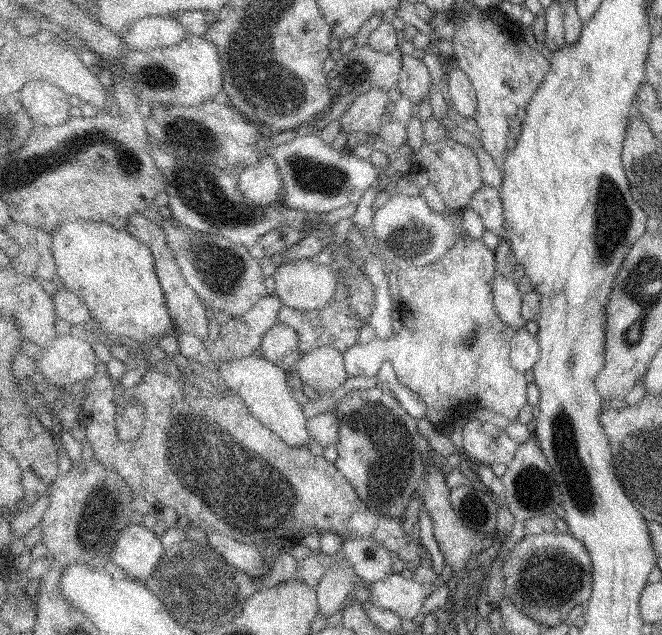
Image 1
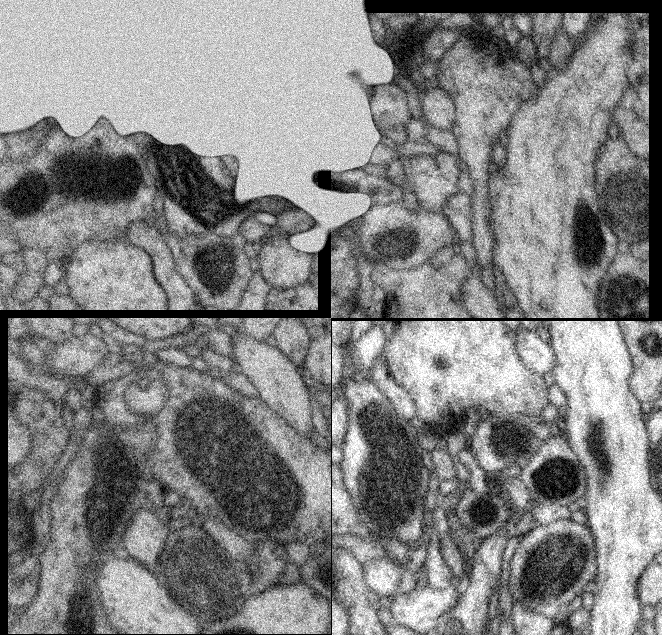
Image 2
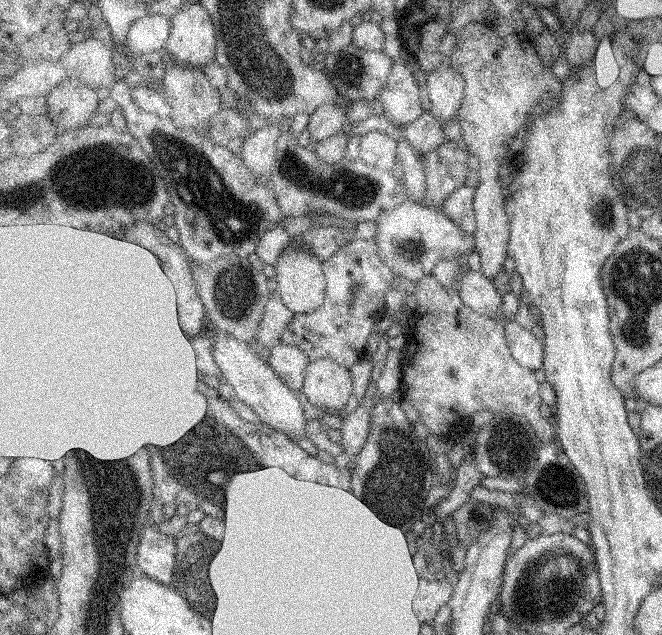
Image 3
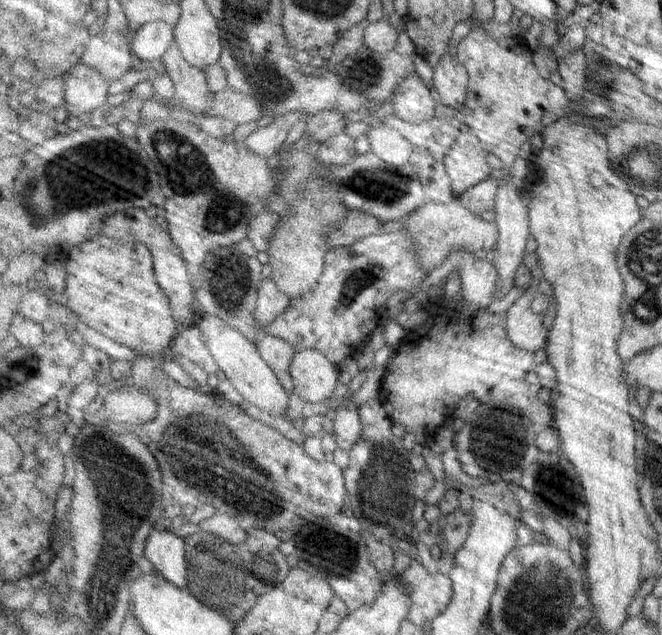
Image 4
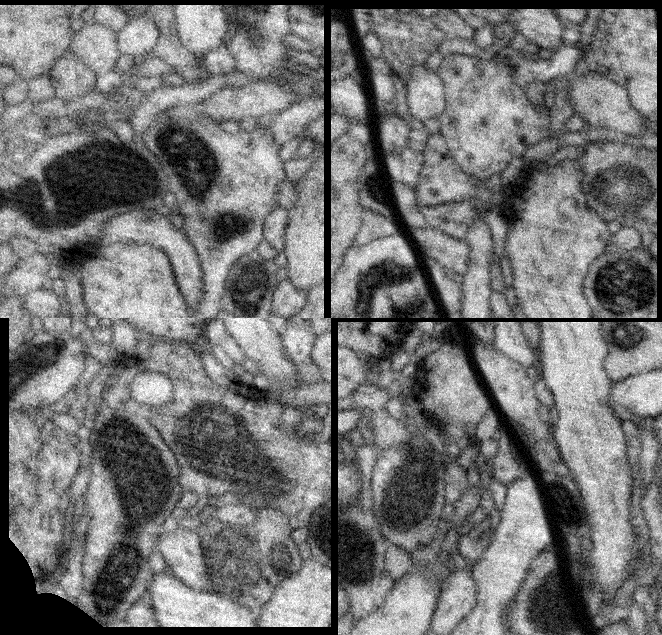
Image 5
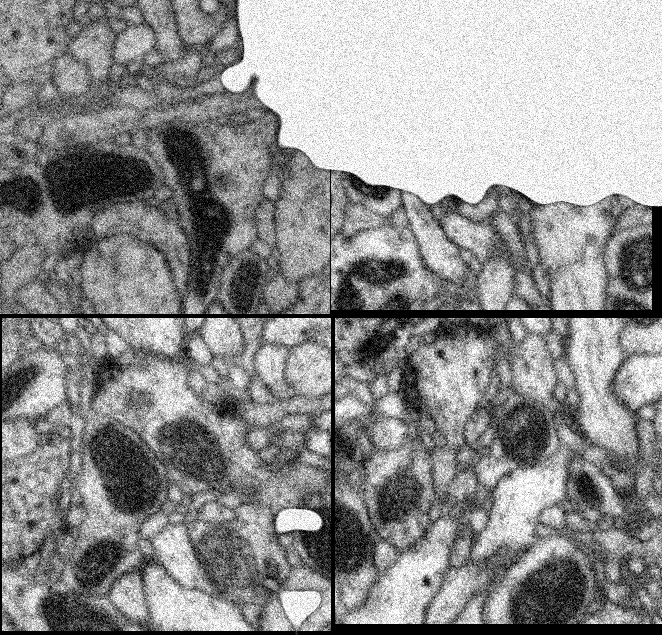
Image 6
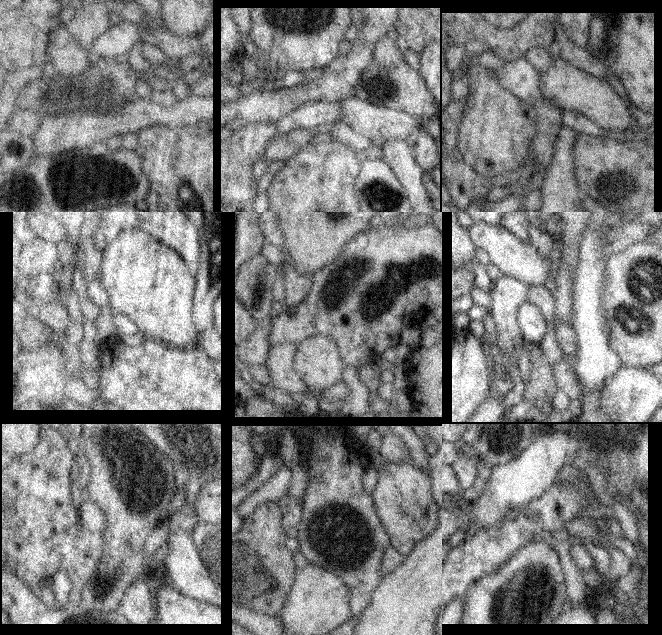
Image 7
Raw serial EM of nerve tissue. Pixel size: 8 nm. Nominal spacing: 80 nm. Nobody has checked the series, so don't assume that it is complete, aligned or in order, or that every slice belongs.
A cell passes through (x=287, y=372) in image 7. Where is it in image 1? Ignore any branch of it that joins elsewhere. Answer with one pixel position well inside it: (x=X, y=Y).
(x=281, y=348)

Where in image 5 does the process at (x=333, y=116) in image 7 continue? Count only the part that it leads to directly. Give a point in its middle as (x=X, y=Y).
(x=294, y=120)

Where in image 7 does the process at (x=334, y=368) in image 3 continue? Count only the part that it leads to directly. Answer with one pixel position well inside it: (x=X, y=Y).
(x=318, y=361)

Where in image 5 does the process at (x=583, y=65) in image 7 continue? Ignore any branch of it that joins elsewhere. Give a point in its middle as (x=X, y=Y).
(x=535, y=19)

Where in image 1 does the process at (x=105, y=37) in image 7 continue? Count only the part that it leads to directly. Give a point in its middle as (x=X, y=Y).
(x=155, y=34)

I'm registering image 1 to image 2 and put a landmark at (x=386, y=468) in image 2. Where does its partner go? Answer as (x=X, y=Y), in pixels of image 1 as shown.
(x=387, y=463)

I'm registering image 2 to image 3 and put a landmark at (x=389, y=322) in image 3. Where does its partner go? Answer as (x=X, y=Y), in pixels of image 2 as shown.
(x=372, y=310)

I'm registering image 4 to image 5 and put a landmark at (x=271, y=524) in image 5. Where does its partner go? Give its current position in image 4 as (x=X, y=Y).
(x=256, y=534)

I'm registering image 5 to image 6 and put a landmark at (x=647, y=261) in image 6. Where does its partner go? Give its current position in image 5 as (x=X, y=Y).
(x=626, y=287)

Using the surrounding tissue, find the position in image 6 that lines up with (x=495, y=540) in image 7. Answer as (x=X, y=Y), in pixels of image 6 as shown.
(x=517, y=544)

